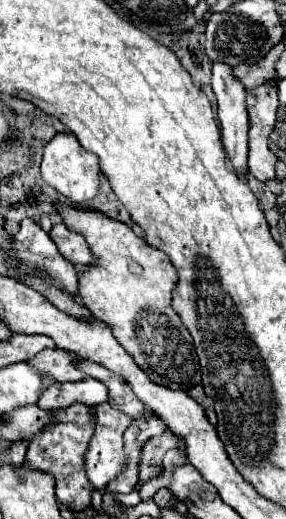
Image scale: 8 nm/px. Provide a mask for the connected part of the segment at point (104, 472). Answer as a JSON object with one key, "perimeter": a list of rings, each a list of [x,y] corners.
{"perimeter":[[[109,403],[97,405],[95,407],[95,415],[97,415],[97,427],[95,427],[95,435],[89,441],[89,449],[85,453],[85,467],[87,467],[87,477],[93,483],[93,487],[103,491],[127,467],[127,463],[125,463],[127,455],[125,455],[125,445],[123,445],[123,433],[131,425],[133,419],[125,415],[125,413],[113,409]]]}

